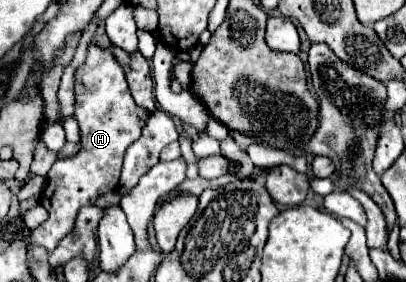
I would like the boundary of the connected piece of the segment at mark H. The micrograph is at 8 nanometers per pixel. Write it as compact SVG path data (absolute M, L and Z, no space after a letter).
M90 44L88 62L76 72L76 120L80 124L80 150L70 158L56 160L52 172L48 172L40 204L50 216L40 228L32 230L32 240L36 244L52 252L56 244L74 228L82 206L92 206L98 196L118 190L124 152L140 138L148 118L150 114L132 100L124 70L116 58L108 50Z

